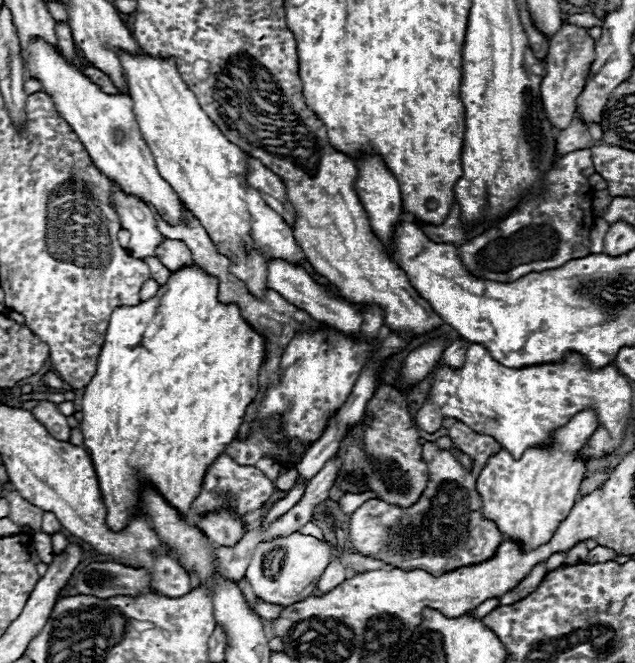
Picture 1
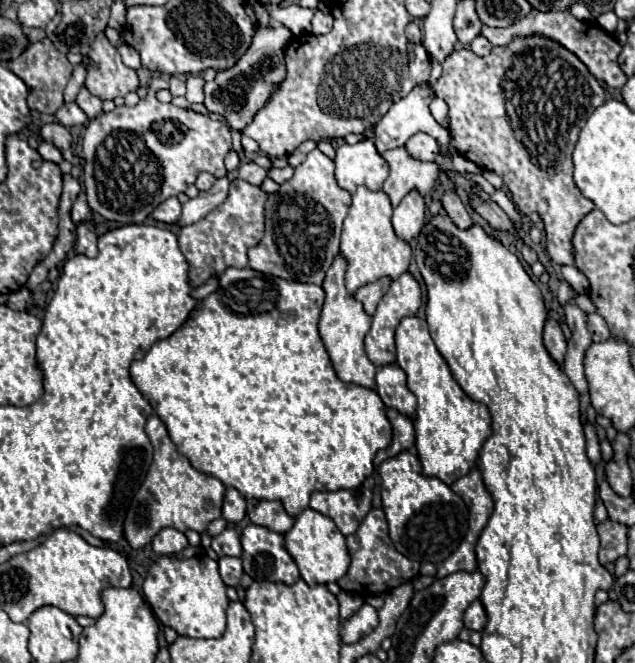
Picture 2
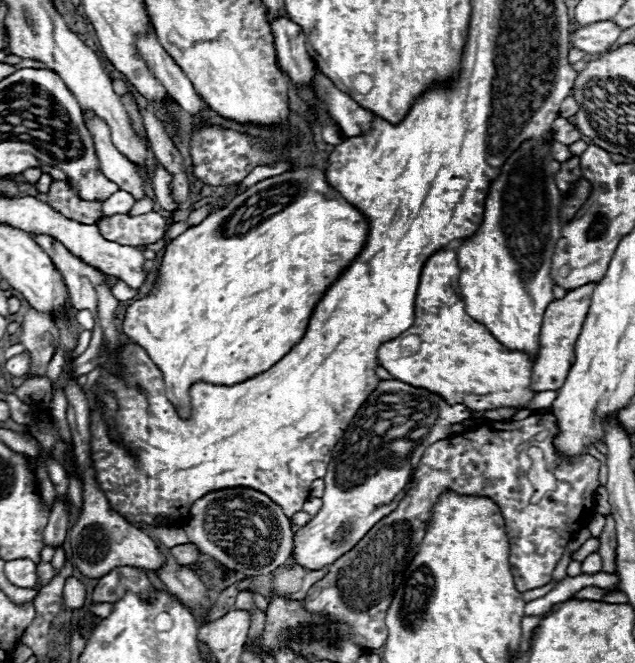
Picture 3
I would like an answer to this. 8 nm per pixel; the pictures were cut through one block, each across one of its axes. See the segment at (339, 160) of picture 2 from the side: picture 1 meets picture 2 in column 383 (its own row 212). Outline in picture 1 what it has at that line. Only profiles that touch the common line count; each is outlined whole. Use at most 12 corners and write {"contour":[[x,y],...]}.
{"contour":[[42,40],[44,84],[92,164],[170,226],[182,206],[158,174],[130,96],[104,94]]}

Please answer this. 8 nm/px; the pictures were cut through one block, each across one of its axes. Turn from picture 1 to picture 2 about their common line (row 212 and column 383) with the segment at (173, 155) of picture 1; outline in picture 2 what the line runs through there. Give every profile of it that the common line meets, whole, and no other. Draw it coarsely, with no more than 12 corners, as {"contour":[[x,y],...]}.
{"contour":[[360,186],[344,220],[340,256],[350,296],[408,270],[384,192]]}

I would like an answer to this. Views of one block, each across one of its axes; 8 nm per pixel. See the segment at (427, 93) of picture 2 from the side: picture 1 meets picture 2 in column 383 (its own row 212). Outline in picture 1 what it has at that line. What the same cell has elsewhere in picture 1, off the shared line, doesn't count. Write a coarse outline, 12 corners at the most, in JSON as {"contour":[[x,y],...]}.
{"contour":[[112,182],[120,224],[130,256],[154,256],[164,236],[152,210]]}

